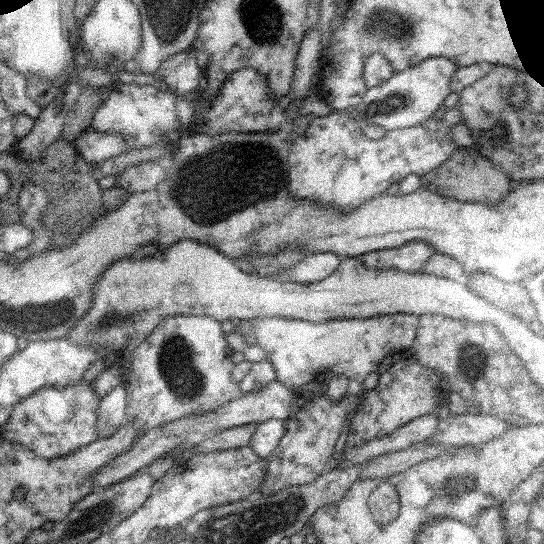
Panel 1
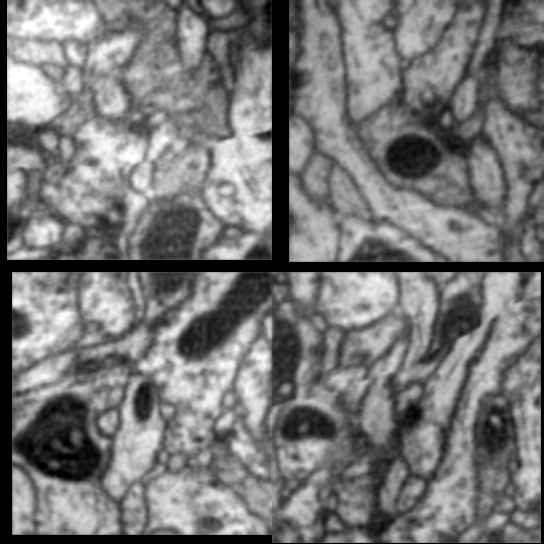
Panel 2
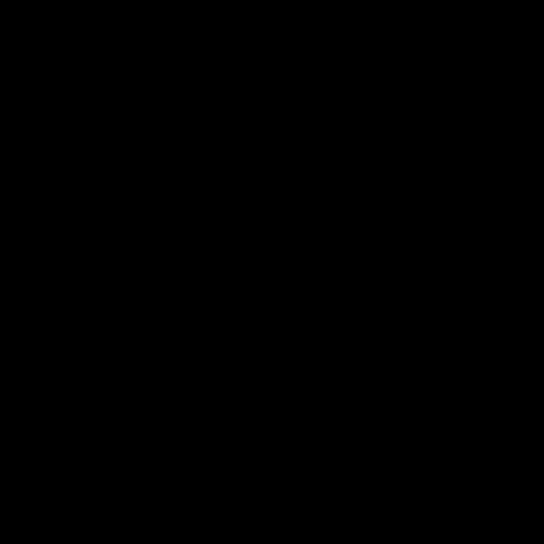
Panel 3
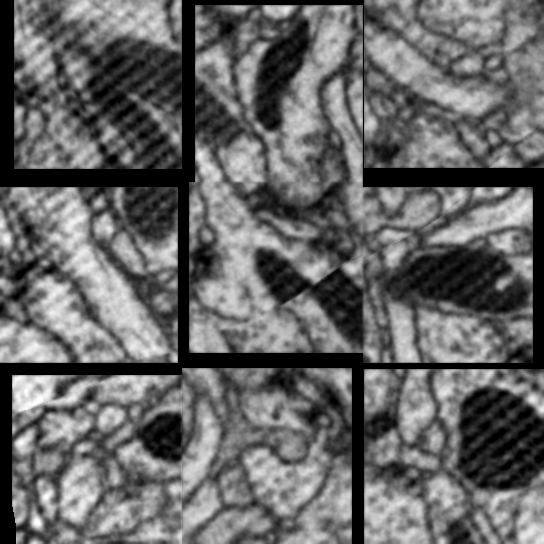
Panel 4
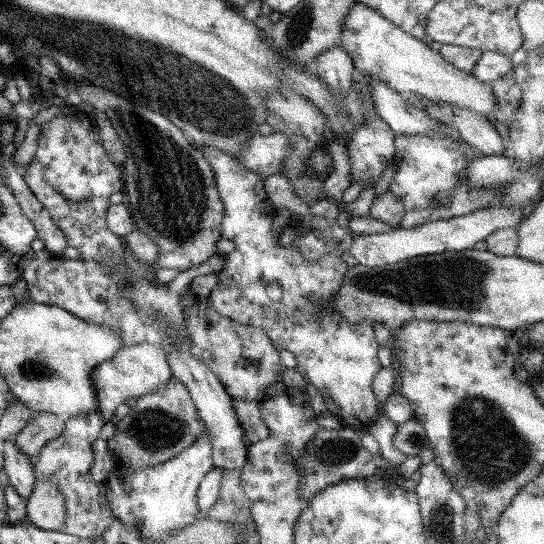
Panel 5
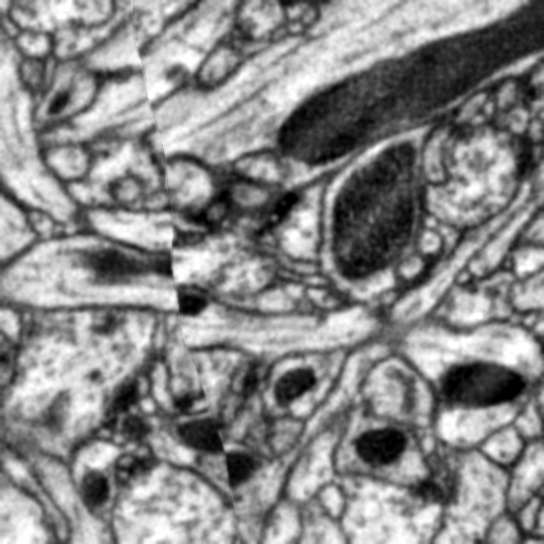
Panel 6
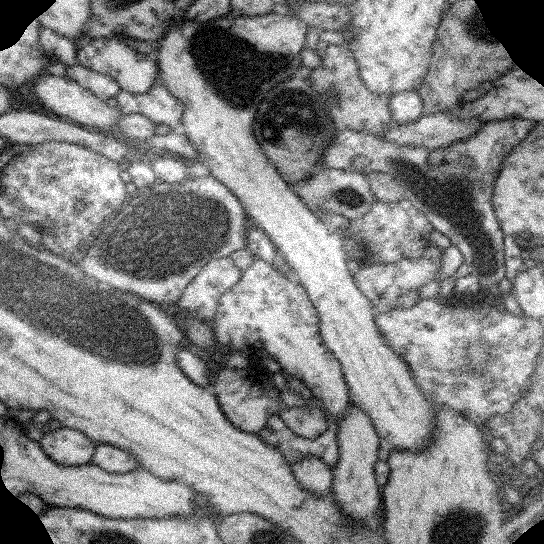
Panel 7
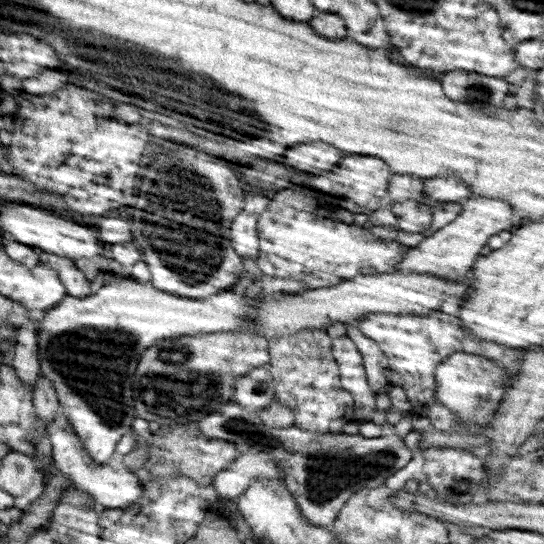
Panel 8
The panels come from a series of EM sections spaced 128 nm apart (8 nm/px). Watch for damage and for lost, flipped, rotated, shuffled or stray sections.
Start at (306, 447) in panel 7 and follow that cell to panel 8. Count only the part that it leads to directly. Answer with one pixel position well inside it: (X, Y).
(401, 187)

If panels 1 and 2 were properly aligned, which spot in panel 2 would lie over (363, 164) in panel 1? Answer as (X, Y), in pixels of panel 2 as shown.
(192, 382)

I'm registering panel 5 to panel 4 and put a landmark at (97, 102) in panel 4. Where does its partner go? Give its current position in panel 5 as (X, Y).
(99, 108)

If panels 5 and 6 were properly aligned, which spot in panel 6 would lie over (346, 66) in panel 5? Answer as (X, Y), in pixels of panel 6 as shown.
(201, 84)

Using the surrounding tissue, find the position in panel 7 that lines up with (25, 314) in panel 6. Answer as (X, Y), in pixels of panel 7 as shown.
(465, 429)

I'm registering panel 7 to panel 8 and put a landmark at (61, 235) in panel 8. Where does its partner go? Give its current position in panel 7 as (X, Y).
(114, 126)

